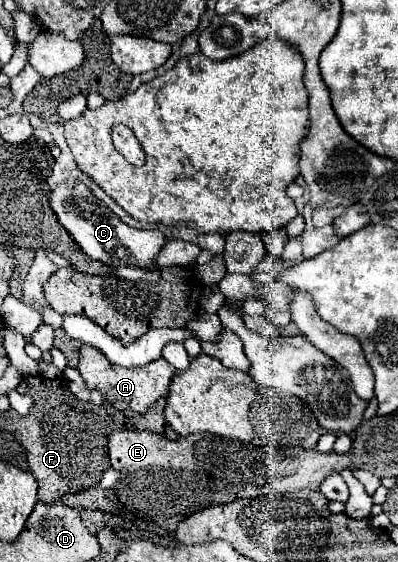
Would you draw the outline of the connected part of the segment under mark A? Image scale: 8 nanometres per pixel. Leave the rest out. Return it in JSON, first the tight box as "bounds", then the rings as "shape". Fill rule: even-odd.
{"bounds":[79,345,175,413],"shape":[[[85,345],[79,349],[79,371],[89,389],[97,389],[107,403],[111,403],[119,411],[135,411],[145,413],[157,399],[169,393],[171,379],[175,375],[175,367],[165,359],[157,359],[143,367],[117,367],[111,365],[109,359],[95,347]]]}

